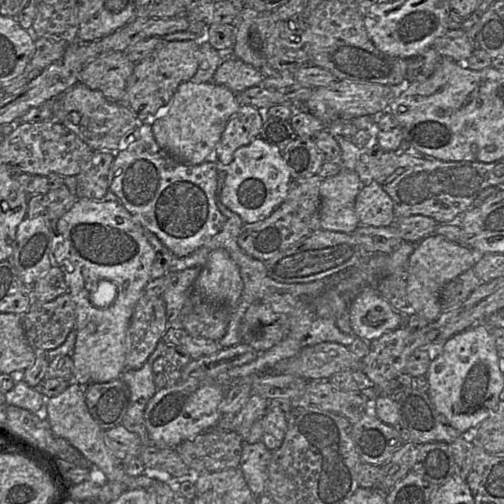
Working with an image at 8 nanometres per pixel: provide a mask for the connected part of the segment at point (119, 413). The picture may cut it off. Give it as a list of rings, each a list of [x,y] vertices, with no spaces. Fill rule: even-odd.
[[[121,377],[84,386],[84,392],[87,408],[103,430],[121,424],[130,402],[129,387]]]

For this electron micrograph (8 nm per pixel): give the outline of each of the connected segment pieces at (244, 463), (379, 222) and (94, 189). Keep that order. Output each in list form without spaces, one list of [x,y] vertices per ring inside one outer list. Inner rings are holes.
[[[261,441],[244,443],[239,469],[252,491],[253,495],[265,493],[267,469],[272,451]]]
[[[376,181],[363,185],[355,199],[355,211],[362,226],[387,227],[395,220],[393,201]]]
[[[94,151],[92,158],[76,175],[76,197],[90,200],[104,199],[109,190],[109,172],[115,153]]]

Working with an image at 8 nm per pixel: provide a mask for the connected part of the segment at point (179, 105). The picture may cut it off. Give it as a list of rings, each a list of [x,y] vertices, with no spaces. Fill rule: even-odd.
[[[188,81],[179,85],[170,103],[159,112],[152,132],[169,155],[183,163],[199,165],[212,160],[223,131],[239,107],[236,94],[227,87]]]

